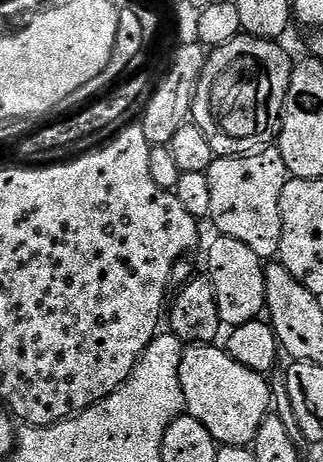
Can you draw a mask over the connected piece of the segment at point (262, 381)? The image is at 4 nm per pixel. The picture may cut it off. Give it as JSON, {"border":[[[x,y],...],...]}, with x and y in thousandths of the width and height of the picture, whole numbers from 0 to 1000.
{"border":[[[594,745],[579,751],[557,790],[563,857],[579,903],[613,909],[681,965],[765,965],[799,944],[811,909],[845,885],[842,840],[820,812],[737,788],[703,755],[669,745]]]}

